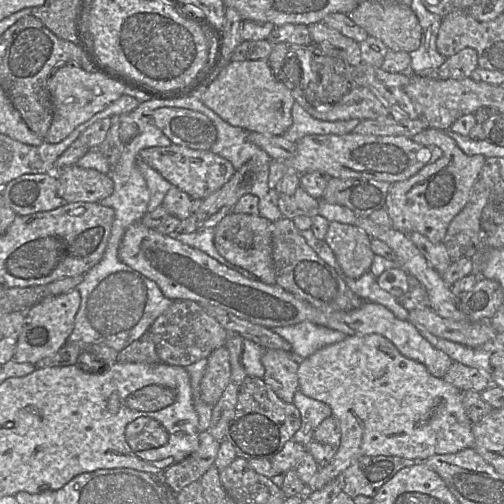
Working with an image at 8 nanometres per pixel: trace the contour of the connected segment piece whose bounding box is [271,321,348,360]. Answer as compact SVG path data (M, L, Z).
M308 321L292 326L275 327L271 330L288 341L292 346L292 352L303 360L319 349L341 342L348 336L341 331L315 325Z

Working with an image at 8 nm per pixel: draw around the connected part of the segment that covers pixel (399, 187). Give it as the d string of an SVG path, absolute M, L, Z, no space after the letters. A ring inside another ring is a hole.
M428 128L412 137L413 141L422 146L435 145L443 151L443 156L432 164L424 166L417 174L407 180L391 184L386 198L385 209L392 221L392 227L404 234L418 232L427 237L432 243L443 243L444 237L452 220L466 207L472 194L475 182L486 161L483 155L466 155L445 131Z

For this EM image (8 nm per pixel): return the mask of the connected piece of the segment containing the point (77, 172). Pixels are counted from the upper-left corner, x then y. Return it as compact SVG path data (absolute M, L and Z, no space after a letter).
M77 164L55 170L58 179L57 194L67 203L99 203L114 191L114 183L108 174Z

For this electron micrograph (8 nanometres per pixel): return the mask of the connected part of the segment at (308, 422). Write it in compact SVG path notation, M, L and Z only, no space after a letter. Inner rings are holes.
M301 390L295 393L293 403L300 412L302 423L291 440L308 447L314 440L316 428L332 415L332 409L324 402L305 396Z

